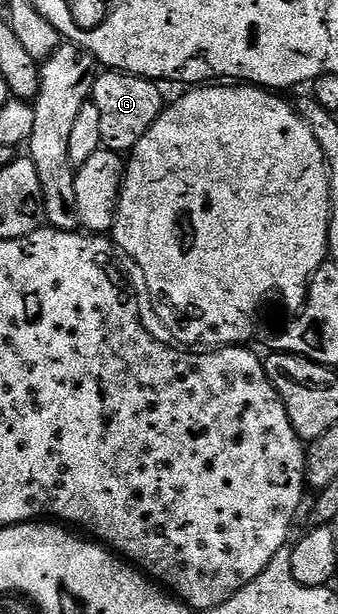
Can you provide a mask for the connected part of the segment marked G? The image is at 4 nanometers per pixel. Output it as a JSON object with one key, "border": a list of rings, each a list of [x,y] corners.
{"border":[[[102,71],[95,76],[92,99],[100,115],[100,139],[102,148],[119,155],[129,154],[140,143],[140,139],[150,130],[152,123],[164,108],[161,84],[145,77],[133,77],[131,73]]]}

